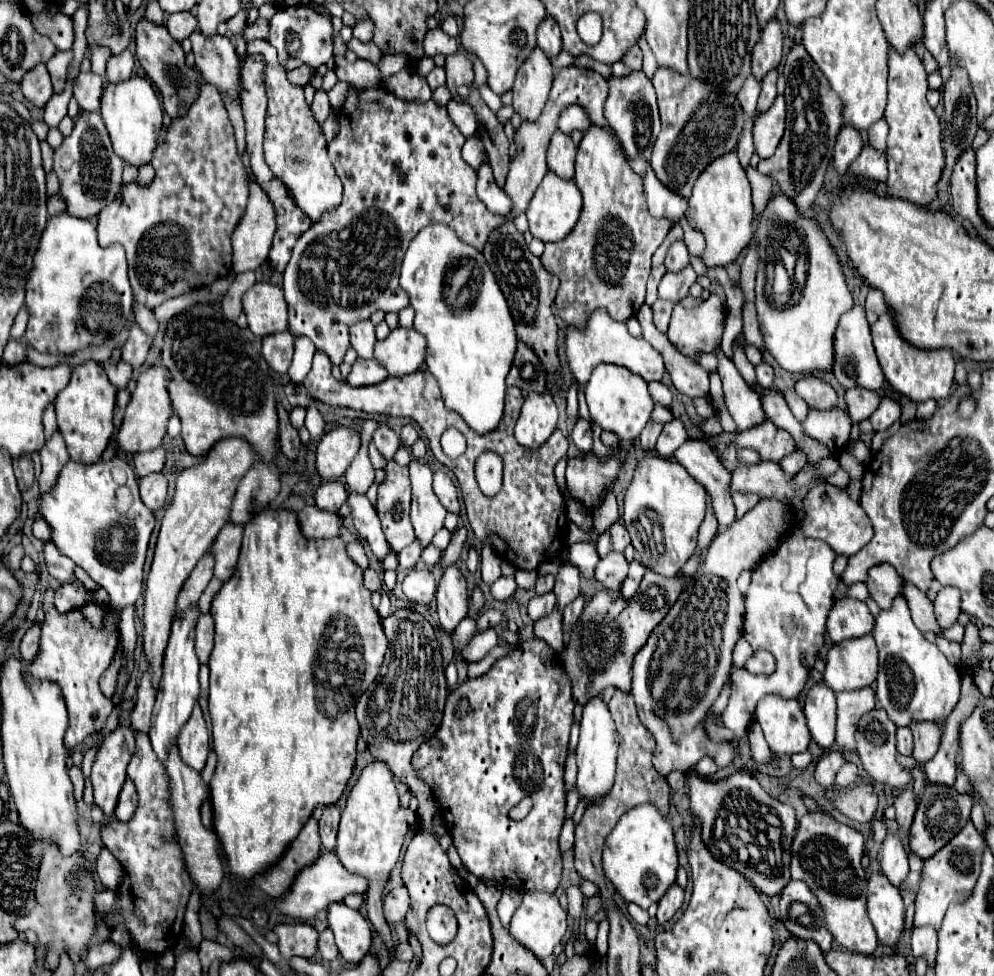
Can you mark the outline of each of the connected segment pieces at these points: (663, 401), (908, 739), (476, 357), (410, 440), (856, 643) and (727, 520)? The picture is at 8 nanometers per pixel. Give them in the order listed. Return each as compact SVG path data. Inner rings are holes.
M648 383L650 395L658 405L670 405L672 403L672 391L664 383Z
M906 727L898 729L898 753L912 755L912 733Z
M436 223L426 229L428 233L422 229L406 249L400 269L400 285L410 295L410 305L416 311L414 329L428 341L426 367L440 385L444 405L456 411L472 431L486 435L494 431L502 419L506 393L504 381L518 341L514 319L484 257L470 245L462 243L448 225ZM454 257L474 257L478 265L482 265L482 289L478 293L478 301L474 301L474 309L462 309L462 313L450 313L450 309L446 309L446 301L442 301L442 273L446 273L446 265Z
M404 425L404 427L402 427L402 435L400 435L400 441L402 441L402 445L404 445L406 449L410 449L410 447L416 443L416 439L418 439L418 433L416 433L416 429L414 429L412 425Z
M872 635L850 639L828 651L824 683L840 691L858 691L870 687L878 675L878 647Z
M688 439L676 453L680 465L688 469L688 473L706 487L712 497L712 511L720 525L734 523L734 503L730 497L730 471L722 465L716 451L704 439Z

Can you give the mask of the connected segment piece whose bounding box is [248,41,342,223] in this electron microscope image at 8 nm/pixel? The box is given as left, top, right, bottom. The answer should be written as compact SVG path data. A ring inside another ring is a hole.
M248 41L248 53L258 53L264 57L266 65L266 133L264 133L264 155L270 169L284 181L292 193L296 205L312 219L320 221L324 213L330 213L342 201L342 181L334 173L328 159L326 137L310 113L310 105L304 99L304 89L292 85L286 79L286 69L278 63L276 49L268 41Z

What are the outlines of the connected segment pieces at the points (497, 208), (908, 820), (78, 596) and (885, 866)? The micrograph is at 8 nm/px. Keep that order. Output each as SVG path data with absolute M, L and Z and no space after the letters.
M482 163L482 167L478 169L476 195L492 213L500 215L510 213L510 197L506 197L504 189L498 189L498 185L494 185L494 175L488 163Z
M904 789L904 791L894 799L894 807L896 807L896 823L898 823L904 831L908 831L910 825L912 825L916 807L918 807L918 801L916 801L912 789Z
M80 581L70 583L70 585L62 585L56 593L54 593L54 605L56 605L56 611L58 613L68 613L72 611L76 605L82 607L84 605L84 599L86 599L86 589Z
M886 833L886 839L882 841L882 847L878 851L878 863L882 867L882 873L888 877L892 885L900 885L908 875L908 855L898 835Z

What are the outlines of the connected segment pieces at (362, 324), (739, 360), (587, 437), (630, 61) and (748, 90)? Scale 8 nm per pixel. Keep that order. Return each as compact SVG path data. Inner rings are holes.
M358 321L358 325L354 325L354 329L350 329L350 343L362 359L372 359L374 343L376 343L372 321Z
M734 345L734 365L738 369L738 373L744 377L744 381L756 389L758 387L758 381L756 381L756 375L754 375L754 365L746 359L746 355L742 353L742 349L738 345Z
M578 419L574 429L572 429L572 441L582 453L592 451L592 425L586 419Z
M636 45L634 49L630 49L630 53L626 53L626 59L622 59L630 69L634 69L634 71L638 71L638 69L642 69L642 49Z
M748 75L742 89L738 91L738 101L740 101L746 115L756 115L754 111L756 111L758 95L760 95L760 81L754 75Z

